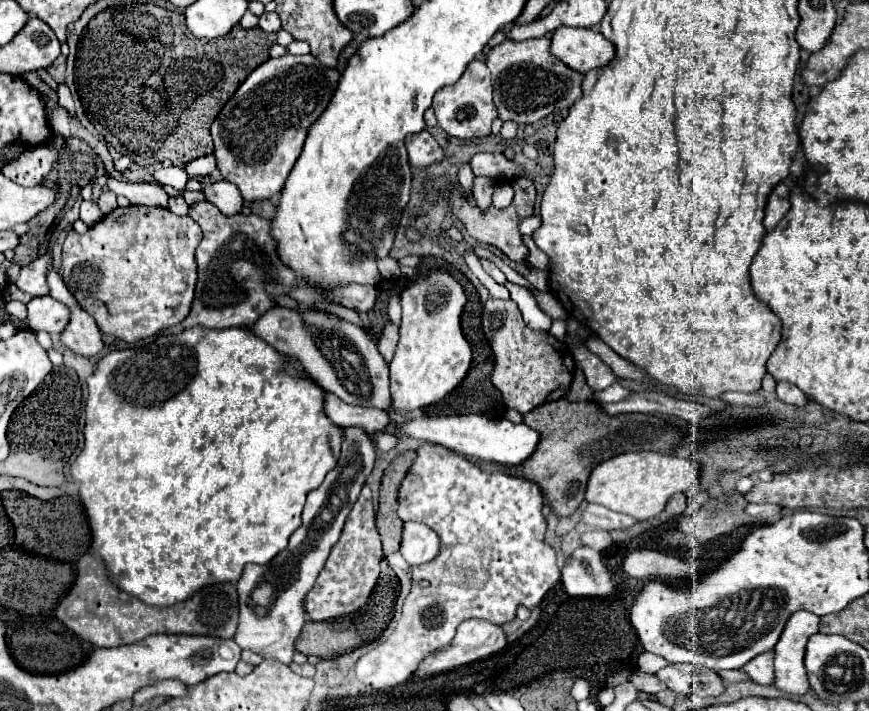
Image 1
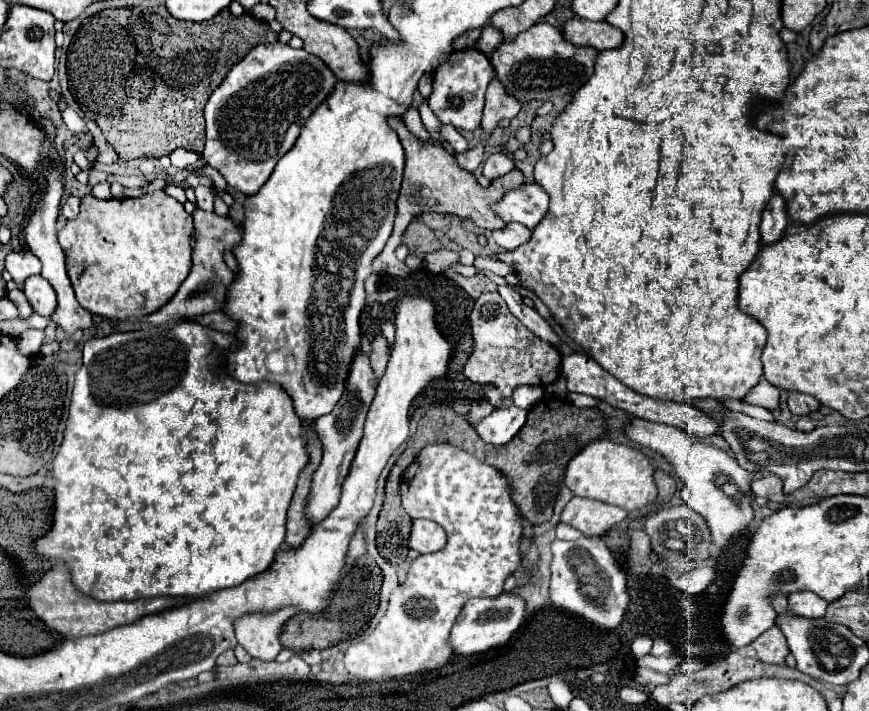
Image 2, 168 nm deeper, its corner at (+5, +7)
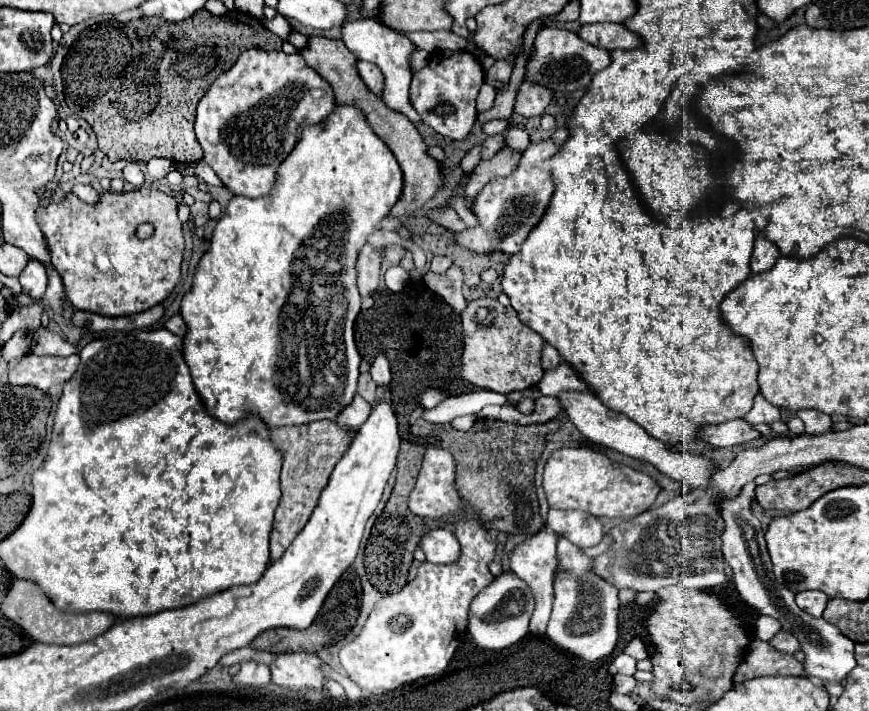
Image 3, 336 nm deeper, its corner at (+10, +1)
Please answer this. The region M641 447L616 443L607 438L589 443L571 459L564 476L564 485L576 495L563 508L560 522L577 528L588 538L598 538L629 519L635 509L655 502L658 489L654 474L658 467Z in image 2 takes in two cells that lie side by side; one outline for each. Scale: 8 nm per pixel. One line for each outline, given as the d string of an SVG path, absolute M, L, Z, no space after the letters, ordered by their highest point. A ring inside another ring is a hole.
M607 438L589 443L571 459L564 476L564 485L578 497L596 499L603 503L616 505L633 514L635 509L655 502L658 489L654 474L658 467L651 461L641 447L631 444L616 443Z
M576 496L568 500L563 508L560 522L577 528L588 538L598 538L621 526L617 523L621 523L623 519L625 523L629 517L629 512L616 505Z

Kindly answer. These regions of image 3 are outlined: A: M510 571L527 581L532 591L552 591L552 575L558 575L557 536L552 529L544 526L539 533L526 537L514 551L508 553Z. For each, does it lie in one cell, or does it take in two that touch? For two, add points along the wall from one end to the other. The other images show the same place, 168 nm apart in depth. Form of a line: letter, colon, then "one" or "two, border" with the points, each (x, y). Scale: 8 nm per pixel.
A: one

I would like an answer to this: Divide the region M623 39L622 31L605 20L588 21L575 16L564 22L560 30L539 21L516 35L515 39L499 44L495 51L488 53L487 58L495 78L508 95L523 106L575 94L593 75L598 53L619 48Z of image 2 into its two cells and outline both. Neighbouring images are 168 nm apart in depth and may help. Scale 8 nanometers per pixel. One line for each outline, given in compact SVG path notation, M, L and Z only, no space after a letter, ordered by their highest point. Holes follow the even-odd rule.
M577 16L564 22L560 33L567 43L576 47L592 47L598 53L619 48L624 39L622 31L605 20L588 21Z
M539 21L527 31L516 35L515 39L499 44L495 51L488 53L487 58L493 67L495 78L500 81L508 95L523 106L534 101L552 101L555 97L575 94L593 75L597 55L598 51L592 47L576 47L572 43L567 43L560 30L549 23Z

